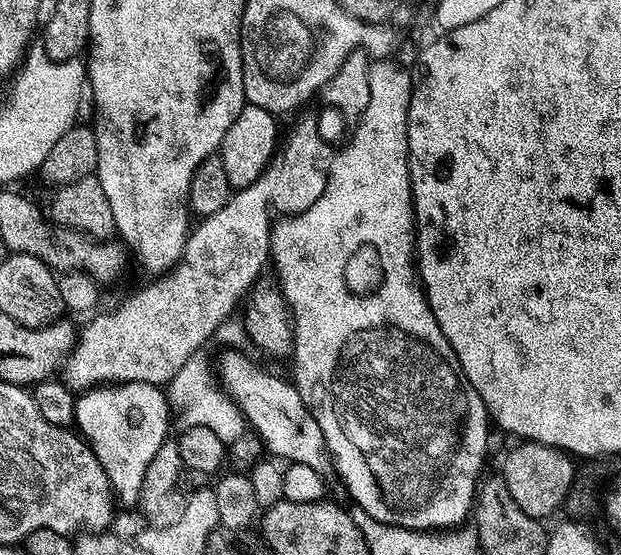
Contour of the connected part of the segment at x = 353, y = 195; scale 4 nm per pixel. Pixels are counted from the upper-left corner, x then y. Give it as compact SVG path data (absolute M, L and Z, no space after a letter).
M377 60L370 65L369 83L371 100L351 130L349 143L341 152L332 155L327 166L325 191L311 208L301 214L281 216L272 223L269 232L269 256L271 266L277 269L276 285L289 307L293 323L292 381L295 383L303 404L315 416L319 428L323 428L325 445L335 463L336 473L341 473L345 486L356 505L375 516L388 526L402 526L408 530L440 532L446 528L458 527L465 519L465 512L471 506L479 482L481 464L487 460L486 439L491 419L479 392L471 388L471 380L463 372L447 336L439 328L435 316L425 298L415 265L415 219L413 217L413 193L409 183L409 145L407 144L407 116L409 101L415 85L414 75L409 75L393 60Z

